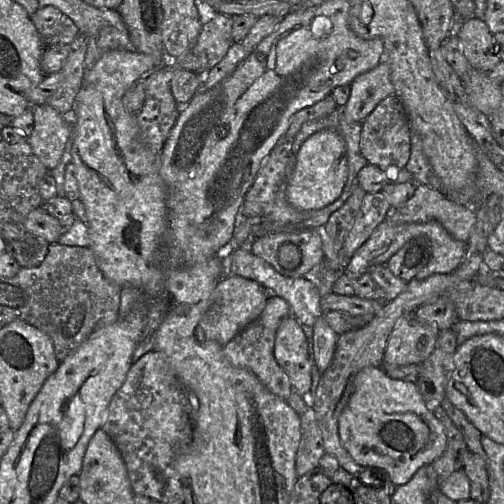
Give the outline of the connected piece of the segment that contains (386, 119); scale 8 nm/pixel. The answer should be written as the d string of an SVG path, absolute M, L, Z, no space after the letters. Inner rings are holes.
M395 94L380 101L361 123L360 151L368 164L386 169L404 169L410 157L410 125Z

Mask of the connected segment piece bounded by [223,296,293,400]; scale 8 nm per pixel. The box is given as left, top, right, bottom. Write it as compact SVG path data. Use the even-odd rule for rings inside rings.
M271 296L259 317L223 346L224 355L233 366L252 372L270 392L283 400L289 398L293 388L287 374L276 362L274 347L279 326L290 315L289 303L279 296Z

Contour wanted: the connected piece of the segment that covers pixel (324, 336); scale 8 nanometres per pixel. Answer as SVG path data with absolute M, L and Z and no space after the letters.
M323 316L316 319L312 329L313 362L320 372L324 372L333 359L339 335L327 324Z

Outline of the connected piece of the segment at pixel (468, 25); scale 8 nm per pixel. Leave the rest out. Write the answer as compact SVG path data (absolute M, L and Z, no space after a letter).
M481 18L464 20L458 32L458 39L472 69L489 72L499 63L500 59L494 53L493 34Z

